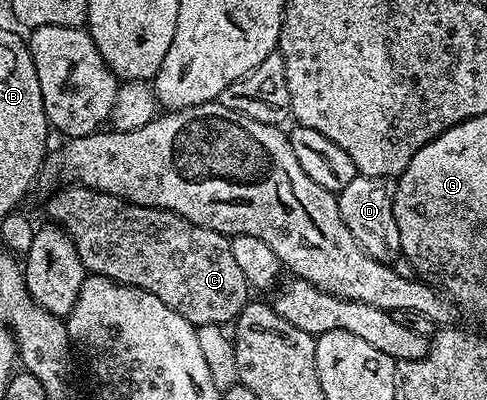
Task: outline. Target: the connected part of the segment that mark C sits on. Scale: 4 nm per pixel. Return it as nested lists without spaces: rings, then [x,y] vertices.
[[[66,184],[51,194],[54,195],[46,202],[46,214],[50,217],[47,219],[66,231],[90,274],[99,274],[113,282],[135,286],[152,292],[152,296],[160,296],[172,312],[180,312],[180,316],[196,328],[233,323],[247,302],[251,301],[252,287],[244,272],[240,272],[236,256],[232,256],[231,239],[227,235],[212,232],[212,228],[200,228],[200,224],[192,224],[192,220],[176,216],[176,212],[141,206],[87,186]]]

